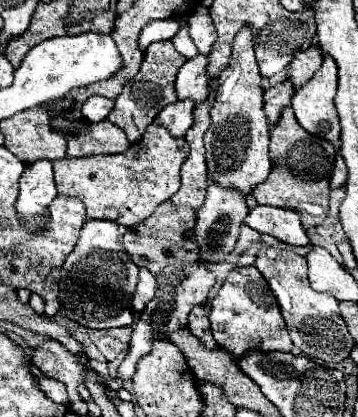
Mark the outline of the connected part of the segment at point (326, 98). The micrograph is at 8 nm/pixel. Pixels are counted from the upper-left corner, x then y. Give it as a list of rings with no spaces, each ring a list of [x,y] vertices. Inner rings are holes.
[[[325,55],[321,69],[313,75],[313,79],[307,81],[305,87],[299,87],[291,99],[291,107],[293,107],[295,117],[301,123],[301,127],[305,131],[309,131],[311,135],[319,135],[331,143],[339,141],[339,117],[337,117],[335,103],[333,103],[335,91],[337,91],[337,65],[335,65],[333,57]]]

